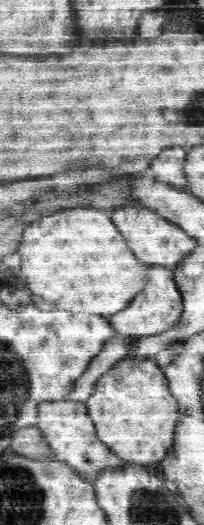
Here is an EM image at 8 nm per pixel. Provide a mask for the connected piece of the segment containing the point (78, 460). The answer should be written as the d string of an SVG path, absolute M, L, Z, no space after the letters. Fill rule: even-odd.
M61 399L39 404L38 410L38 426L46 430L46 434L42 433L42 436L53 450L52 458L66 462L90 483L95 484L106 470L124 470L132 465L140 465L137 462L124 460L113 449L110 449L108 444L98 438L94 421L90 419L88 413L87 403Z

